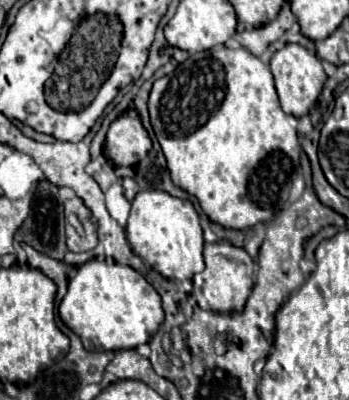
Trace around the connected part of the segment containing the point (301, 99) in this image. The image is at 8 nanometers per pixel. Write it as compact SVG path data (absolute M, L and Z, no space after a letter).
M285 44L281 50L277 50L273 54L269 66L271 66L273 78L275 78L275 88L277 88L277 94L279 94L281 108L295 118L309 114L311 106L319 98L323 84L327 80L323 66L321 66L321 60L299 44Z

